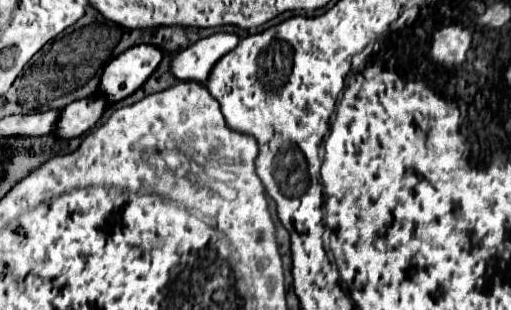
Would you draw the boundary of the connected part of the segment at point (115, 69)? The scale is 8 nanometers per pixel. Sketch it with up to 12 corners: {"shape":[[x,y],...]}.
{"shape":[[133,46],[105,66],[101,92],[109,102],[147,82],[159,46]]}

